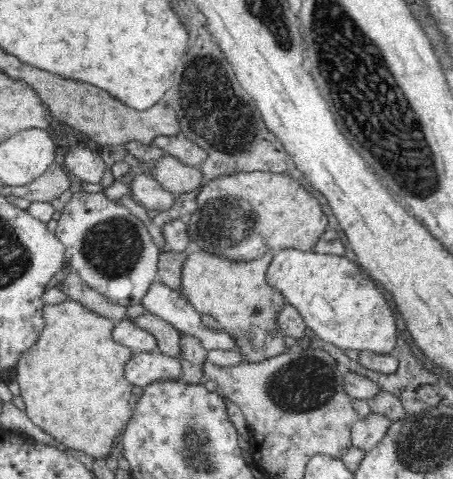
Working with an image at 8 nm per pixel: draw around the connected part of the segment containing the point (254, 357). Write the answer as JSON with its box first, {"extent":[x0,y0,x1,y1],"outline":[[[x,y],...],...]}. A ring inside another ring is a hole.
{"extent":[180,252,288,362],"outline":[[[189,252],[181,270],[180,294],[203,315],[211,315],[220,328],[239,345],[243,361],[255,362],[288,353],[283,341],[285,333],[279,328],[277,318],[286,300],[279,291],[267,283],[265,272],[271,264],[273,253],[264,253],[251,261],[224,260],[211,252]]]}

